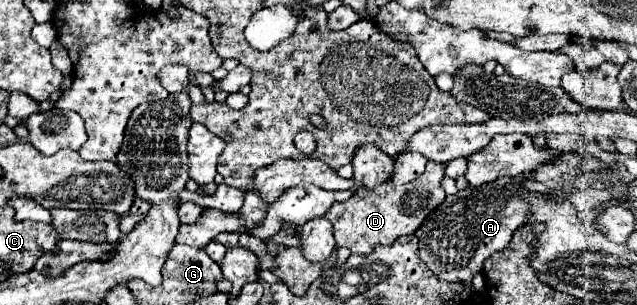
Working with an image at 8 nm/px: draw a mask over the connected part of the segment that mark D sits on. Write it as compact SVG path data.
M429 161L425 173L411 183L387 183L377 191L359 187L347 201L333 203L325 217L333 223L337 247L347 247L353 255L369 255L377 245L391 245L401 235L413 235L425 217L445 201L445 191L441 189L443 175L443 165Z

